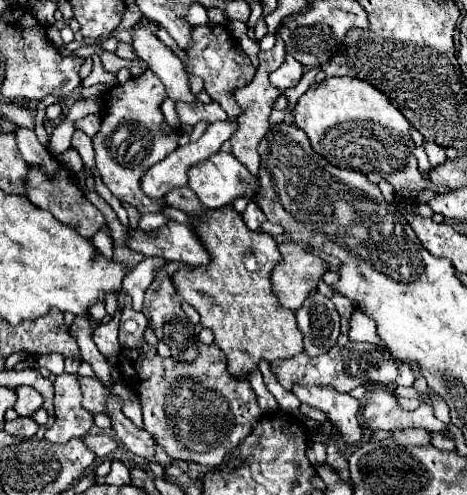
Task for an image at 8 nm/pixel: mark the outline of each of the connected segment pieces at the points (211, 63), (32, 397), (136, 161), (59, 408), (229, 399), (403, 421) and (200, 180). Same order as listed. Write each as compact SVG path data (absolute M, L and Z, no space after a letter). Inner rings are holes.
M204 24L204 26L194 26L192 28L192 44L184 50L188 56L186 62L186 72L196 74L204 80L204 90L220 102L220 106L228 112L230 118L236 118L240 112L240 106L234 100L234 92L242 86L248 84L250 76L254 76L256 68L250 64L248 56L242 52L240 42L232 36L232 32L222 26L222 24Z
M18 386L16 390L16 404L14 404L14 410L18 412L18 416L32 416L44 402L42 394L38 390L34 390L32 386Z
M144 70L142 76L132 78L126 84L112 86L104 94L104 116L102 116L100 130L92 136L92 146L96 154L96 170L102 182L108 186L108 190L116 198L120 198L122 202L130 202L142 214L160 212L160 208L164 206L164 200L152 200L144 196L144 192L140 190L140 176L150 166L154 166L158 158L162 160L178 146L178 132L166 124L162 110L158 108L160 102L166 98L164 86L152 80L158 80L158 78L152 76L150 70Z
M60 374L54 382L54 410L56 422L46 430L44 438L48 442L64 444L70 438L80 438L94 426L92 414L82 406L82 392L74 374Z
M196 338L198 358L184 364L178 358L162 358L154 346L142 342L140 348L122 348L118 356L118 370L142 404L144 428L154 436L156 444L164 448L164 452L174 460L190 460L208 468L216 468L224 462L224 456L232 452L244 436L250 434L254 422L262 416L262 410L256 402L256 394L248 380L236 380L226 366L226 356L216 344L202 344Z
M364 382L368 386L366 404L362 412L364 428L368 430L396 430L396 428L424 428L434 432L444 432L446 424L432 414L430 404L420 404L416 410L406 412L398 406L396 396L374 382Z
M216 152L210 160L204 160L192 168L188 168L188 186L194 190L198 200L208 210L218 210L226 204L232 204L240 196L254 196L258 192L256 178L232 156L226 152Z

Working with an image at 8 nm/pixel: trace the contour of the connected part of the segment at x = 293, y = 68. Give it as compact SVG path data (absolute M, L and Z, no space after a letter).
M290 54L284 58L284 64L270 74L270 82L280 90L296 86L300 78L302 78L302 66Z

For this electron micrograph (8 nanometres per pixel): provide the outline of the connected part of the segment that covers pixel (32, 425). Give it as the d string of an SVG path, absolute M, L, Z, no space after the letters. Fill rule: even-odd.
M16 418L12 422L4 422L2 426L8 434L16 434L20 438L26 438L26 436L34 436L36 430L38 430L38 424L32 420L32 418Z

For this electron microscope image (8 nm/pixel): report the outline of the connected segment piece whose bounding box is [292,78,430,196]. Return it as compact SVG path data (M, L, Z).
M324 78L300 96L292 116L294 124L308 134L314 152L332 166L358 170L374 184L386 180L400 196L416 196L420 190L430 188L418 172L408 120L368 82L358 78Z

